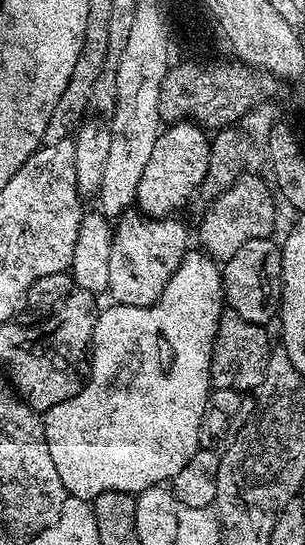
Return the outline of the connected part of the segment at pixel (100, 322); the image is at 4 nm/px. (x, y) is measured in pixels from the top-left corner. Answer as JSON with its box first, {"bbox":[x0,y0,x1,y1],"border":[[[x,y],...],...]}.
{"bbox":[44,252,225,500],"border":[[[190,252],[185,255],[175,276],[167,284],[163,296],[153,306],[123,306],[112,304],[100,311],[97,315],[93,344],[91,347],[91,377],[86,381],[85,387],[71,400],[63,400],[63,404],[55,404],[55,408],[44,411],[45,439],[47,448],[51,448],[51,460],[55,464],[55,472],[59,472],[59,480],[63,480],[63,488],[70,498],[83,498],[92,500],[98,498],[103,492],[127,492],[131,495],[142,494],[147,488],[172,483],[187,462],[195,456],[201,446],[201,425],[203,412],[207,408],[207,400],[211,393],[209,369],[211,368],[211,352],[215,344],[215,336],[219,328],[219,320],[225,304],[225,286],[221,282],[223,270],[204,252]]]}

